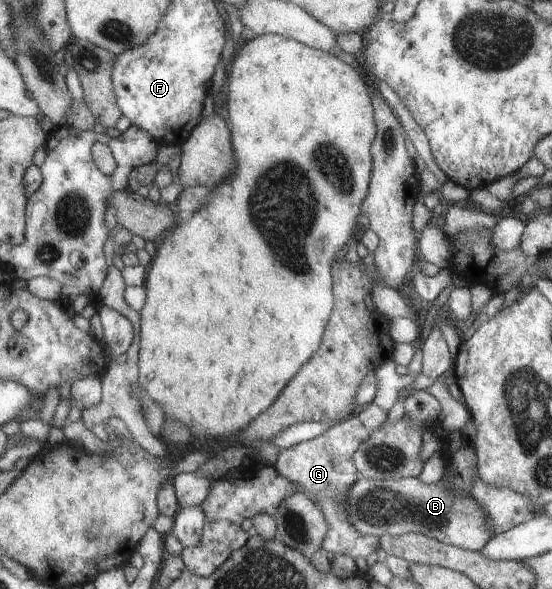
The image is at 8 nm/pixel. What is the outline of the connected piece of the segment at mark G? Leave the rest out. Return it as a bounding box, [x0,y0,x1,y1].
[273,415,381,559]

